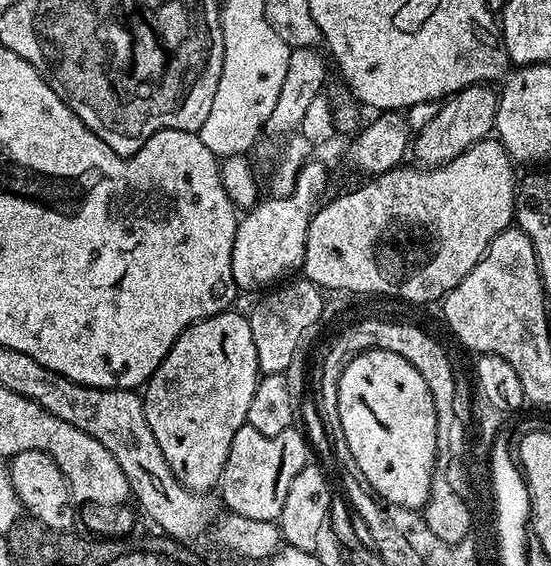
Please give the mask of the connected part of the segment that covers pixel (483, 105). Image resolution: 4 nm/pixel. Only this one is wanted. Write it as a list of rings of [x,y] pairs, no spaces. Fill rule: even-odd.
[[[485,83],[469,85],[441,101],[441,110],[431,123],[416,130],[411,141],[411,153],[422,166],[445,165],[467,151],[475,143],[486,140],[494,132],[498,90]],[[489,88],[489,89],[488,89]],[[421,160],[421,161],[420,161]]]

